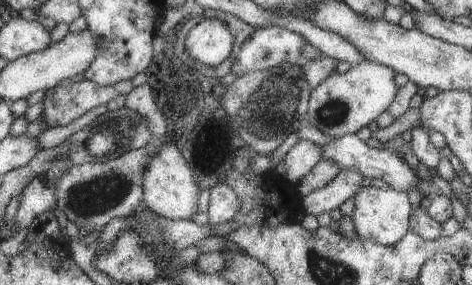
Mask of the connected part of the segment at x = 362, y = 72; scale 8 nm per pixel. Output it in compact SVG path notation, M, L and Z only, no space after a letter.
M368 60L353 65L345 74L334 72L310 93L305 118L310 126L333 139L357 133L393 102L398 92L393 78L395 71L391 67Z

